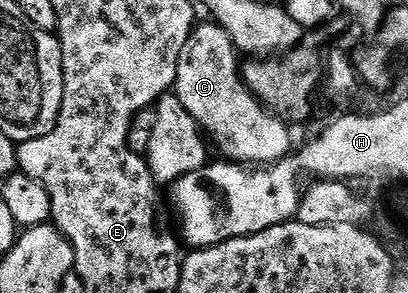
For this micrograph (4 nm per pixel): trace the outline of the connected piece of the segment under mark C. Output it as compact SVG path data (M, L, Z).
M216 21L207 22L206 26L194 25L189 37L181 43L175 83L177 99L207 135L208 141L217 145L217 150L221 153L218 155L222 159L236 164L272 164L280 162L282 158L288 158L294 149L293 134L285 127L288 125L266 110L246 86L239 66L237 70L239 51L227 32L218 26Z

